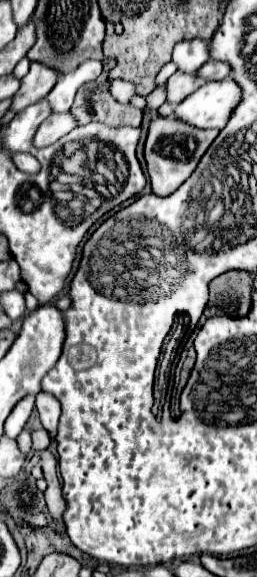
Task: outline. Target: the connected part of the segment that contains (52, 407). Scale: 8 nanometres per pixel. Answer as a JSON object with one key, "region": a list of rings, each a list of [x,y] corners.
{"region":[[[40,391],[36,395],[36,409],[40,413],[40,421],[42,427],[50,433],[50,437],[56,435],[56,425],[58,425],[58,417],[60,417],[60,403],[52,393]]]}

